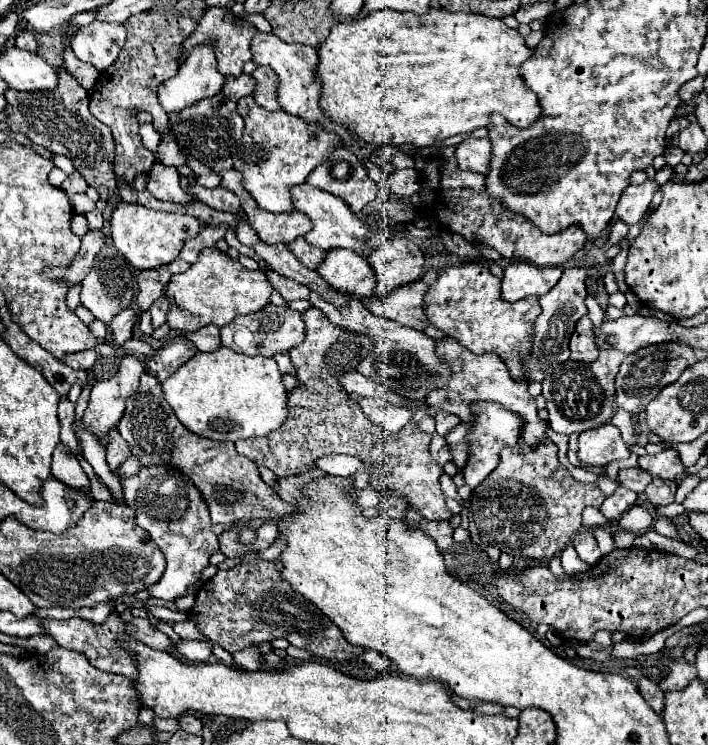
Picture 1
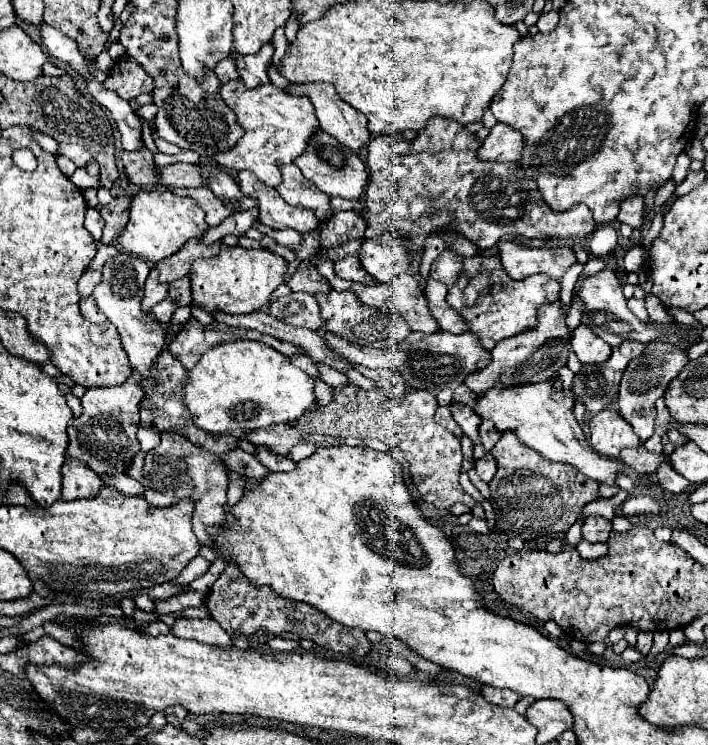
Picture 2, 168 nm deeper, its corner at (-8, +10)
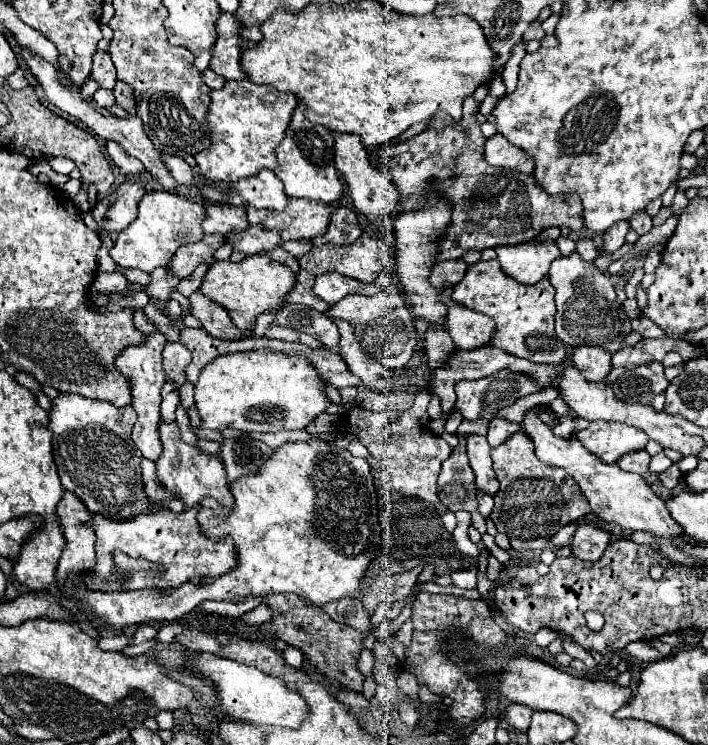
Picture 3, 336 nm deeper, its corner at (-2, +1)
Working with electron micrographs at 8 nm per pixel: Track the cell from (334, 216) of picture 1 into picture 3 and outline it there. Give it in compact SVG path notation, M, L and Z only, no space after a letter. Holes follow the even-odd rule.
M260 169L258 175L246 177L246 181L236 181L234 185L222 185L216 181L202 181L198 195L204 203L216 205L252 205L256 209L274 209L282 211L286 207L286 193L282 181L270 169Z

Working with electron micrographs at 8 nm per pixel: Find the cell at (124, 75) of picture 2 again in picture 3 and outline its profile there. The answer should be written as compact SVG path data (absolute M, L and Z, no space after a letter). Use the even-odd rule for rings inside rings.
M116 81L116 87L112 89L114 93L114 99L116 99L116 105L122 107L124 111L128 111L130 115L134 115L134 93L130 89L130 85L126 85L124 81Z

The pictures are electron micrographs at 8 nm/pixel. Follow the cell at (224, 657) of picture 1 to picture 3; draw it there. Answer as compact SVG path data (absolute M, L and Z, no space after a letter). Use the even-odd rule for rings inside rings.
M144 623L140 625L133 635L131 645L138 645L144 643L145 641L154 639L158 631L150 624Z

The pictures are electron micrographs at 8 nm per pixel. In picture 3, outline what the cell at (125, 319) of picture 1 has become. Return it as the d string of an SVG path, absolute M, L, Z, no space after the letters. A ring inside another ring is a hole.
M162 267L162 269L154 269L154 273L150 275L152 281L146 287L146 293L150 295L150 299L154 301L166 301L170 297L172 287L178 285L178 277L170 277L170 267Z

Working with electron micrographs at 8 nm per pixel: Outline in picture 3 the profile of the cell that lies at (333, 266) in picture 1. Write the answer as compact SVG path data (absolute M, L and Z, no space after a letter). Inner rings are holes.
M326 273L326 275L316 277L314 293L318 293L326 303L334 305L336 301L340 301L342 297L350 293L366 293L366 285L338 273Z

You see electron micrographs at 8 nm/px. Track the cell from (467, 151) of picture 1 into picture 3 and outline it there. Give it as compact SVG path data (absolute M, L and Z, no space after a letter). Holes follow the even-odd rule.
M500 133L486 141L486 161L490 165L522 171L528 175L534 173L534 159L516 145L512 145L510 141L506 141L506 137L502 137Z

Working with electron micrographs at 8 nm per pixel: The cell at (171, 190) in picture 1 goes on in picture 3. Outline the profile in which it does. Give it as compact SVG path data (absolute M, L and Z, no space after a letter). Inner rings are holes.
M206 205L206 221L202 227L204 233L220 233L220 235L230 235L248 229L246 209L230 205Z

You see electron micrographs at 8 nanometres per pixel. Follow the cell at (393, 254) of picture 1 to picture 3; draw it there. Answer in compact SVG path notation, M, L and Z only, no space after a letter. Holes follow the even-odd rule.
M368 233L356 239L352 245L320 245L312 247L310 253L300 257L300 267L322 275L328 271L336 271L340 275L372 283L383 270L376 257L377 240Z

